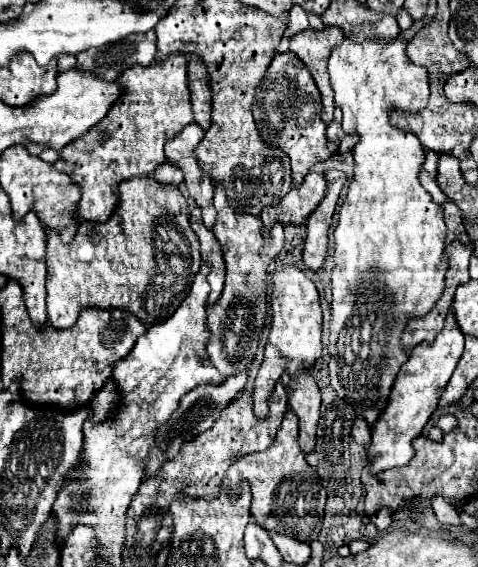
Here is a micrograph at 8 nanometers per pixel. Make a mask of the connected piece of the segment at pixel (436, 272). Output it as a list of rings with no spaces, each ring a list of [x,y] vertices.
[[[345,39],[333,53],[329,59],[329,77],[331,77],[331,85],[335,91],[335,105],[343,111],[343,131],[345,133],[357,133],[359,135],[359,143],[353,149],[353,157],[355,157],[355,167],[353,167],[353,181],[349,185],[347,197],[339,209],[339,221],[337,227],[333,231],[335,235],[335,269],[333,269],[333,313],[331,313],[331,343],[335,347],[329,347],[331,353],[331,361],[329,361],[329,373],[331,373],[331,383],[335,387],[353,387],[361,389],[361,395],[365,393],[367,401],[361,403],[361,413],[369,425],[373,425],[377,421],[377,417],[383,413],[385,405],[387,405],[387,397],[391,391],[391,385],[395,381],[395,375],[399,373],[399,367],[407,361],[407,353],[399,347],[399,335],[397,335],[397,327],[395,325],[407,325],[407,319],[411,315],[425,315],[425,311],[429,311],[435,305],[435,299],[439,299],[439,293],[443,291],[443,281],[445,281],[445,271],[447,271],[447,261],[443,259],[445,253],[445,233],[447,227],[443,223],[443,209],[431,199],[431,195],[423,189],[423,185],[419,183],[419,171],[421,165],[425,161],[425,149],[419,143],[419,139],[415,139],[415,135],[411,133],[403,133],[399,129],[395,129],[389,122],[391,111],[418,113],[425,109],[428,103],[428,95],[430,95],[429,83],[427,83],[427,73],[423,71],[423,67],[413,65],[407,59],[407,41],[401,39],[393,39],[391,43],[379,43],[379,41],[363,41],[363,43],[351,43],[349,39]]]

